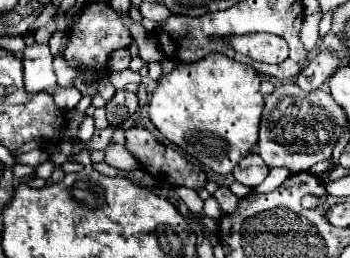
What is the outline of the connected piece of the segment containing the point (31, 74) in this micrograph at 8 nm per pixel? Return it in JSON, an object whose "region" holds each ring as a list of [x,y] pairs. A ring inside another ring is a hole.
{"region":[[[34,43],[32,47],[26,47],[22,65],[24,65],[24,87],[28,93],[56,89],[56,75],[52,69],[52,53],[48,45]]]}

